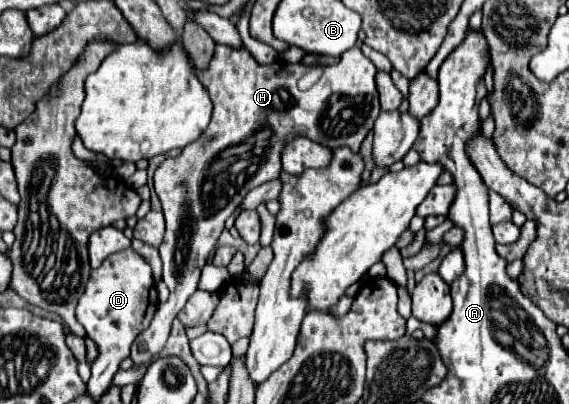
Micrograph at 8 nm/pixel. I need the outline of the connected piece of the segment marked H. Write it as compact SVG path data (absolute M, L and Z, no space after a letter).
M218 43L216 55L208 67L208 71L196 71L200 81L210 93L210 99L214 103L214 113L208 129L190 145L182 149L178 157L168 157L154 173L154 189L162 203L164 219L166 219L166 231L164 241L160 245L160 257L164 263L164 275L162 281L170 289L170 297L166 303L158 305L156 315L146 331L142 331L136 337L136 343L132 343L130 359L134 361L134 367L152 363L160 357L160 351L170 335L170 325L178 311L184 307L188 297L198 289L198 281L202 275L202 269L212 255L216 241L224 229L224 221L232 215L232 211L240 205L240 199L260 183L266 183L270 179L276 179L280 173L280 151L284 149L284 143L292 141L296 135L308 135L316 143L324 143L330 149L348 145L352 151L360 149L360 143L366 139L366 135L372 131L374 119L380 113L378 103L378 91L374 83L376 67L374 63L360 51L360 47L348 49L342 59L336 65L322 67L320 79L306 91L298 89L298 79L308 73L312 67L304 63L284 63L274 61L268 65L258 63L252 53L242 45L238 49Z

